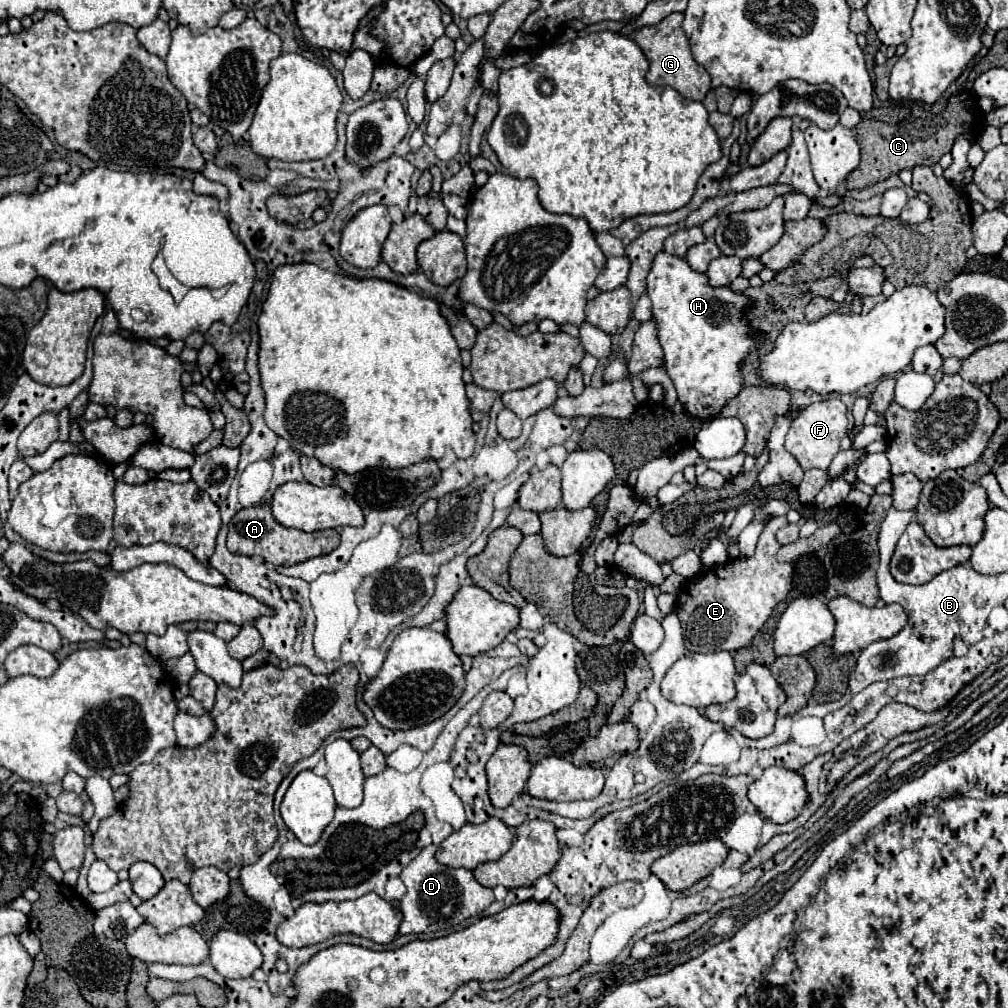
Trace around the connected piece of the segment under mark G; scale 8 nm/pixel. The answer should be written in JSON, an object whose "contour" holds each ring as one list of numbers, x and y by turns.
{"contour":[[672,13,666,19,662,19,662,23,654,25,654,27,642,27,642,29,630,33,630,39,640,45,646,59,650,61,650,69,648,69,648,75,646,75,648,83,672,87,688,99,702,101,706,97,708,89,710,89,710,75,706,73,706,69,702,65,698,65,694,61,690,45,686,45,682,21,684,21,684,13]]}

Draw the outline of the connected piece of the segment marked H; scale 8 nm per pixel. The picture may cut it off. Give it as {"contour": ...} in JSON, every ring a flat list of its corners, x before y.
{"contour":[[668,253,656,255,646,281,648,281,648,297,652,301,652,317,658,325,658,341,664,351,660,369,666,371,668,377,672,379,678,393,678,401,682,403,688,415,702,421,716,419,722,407,740,393,744,359,766,337,762,331,754,329,744,317,744,307,752,307,754,299,746,297,744,293,736,293,730,287,712,287,708,283,706,273,698,273,690,269,686,259]]}

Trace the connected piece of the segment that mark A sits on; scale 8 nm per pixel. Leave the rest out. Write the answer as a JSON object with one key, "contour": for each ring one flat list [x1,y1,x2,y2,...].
{"contour":[[256,505,250,509,242,509,240,513,234,515,234,519,228,525,228,549,238,555,258,555,268,563,278,565,296,565,306,559,318,557,318,555,328,555,340,545,340,535,336,529,324,529,324,531,314,531,314,533,304,533,300,529,288,529,280,525,270,511,270,505]]}

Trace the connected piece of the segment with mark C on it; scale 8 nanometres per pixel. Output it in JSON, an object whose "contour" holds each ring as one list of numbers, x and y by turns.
{"contour":[[962,91,950,97,948,105,940,113,932,113,928,107,912,107,910,117,896,125,888,125,874,119,862,119,856,127,856,139,862,147,862,161,860,167,852,171,850,177,846,179,846,187,864,189,882,179,888,179,890,175,900,173,902,169,914,169,916,165,932,167,934,163,940,161,944,153,950,153,952,143,958,135,974,127,978,128,977,123,980,121,976,111,981,111,977,98,970,91]]}

